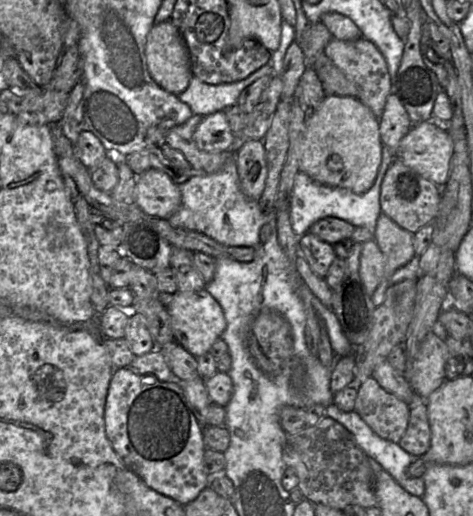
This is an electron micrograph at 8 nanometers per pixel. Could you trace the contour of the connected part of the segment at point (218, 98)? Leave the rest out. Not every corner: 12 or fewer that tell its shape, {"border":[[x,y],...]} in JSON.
{"border":[[268,63],[246,78],[211,85],[193,76],[177,97],[205,117],[237,104],[243,89],[272,76]]}

